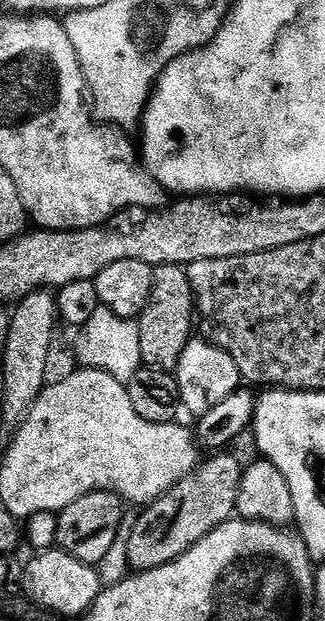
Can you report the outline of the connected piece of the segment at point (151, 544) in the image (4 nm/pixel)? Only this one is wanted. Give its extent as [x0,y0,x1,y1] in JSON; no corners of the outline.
[128,453,243,573]

